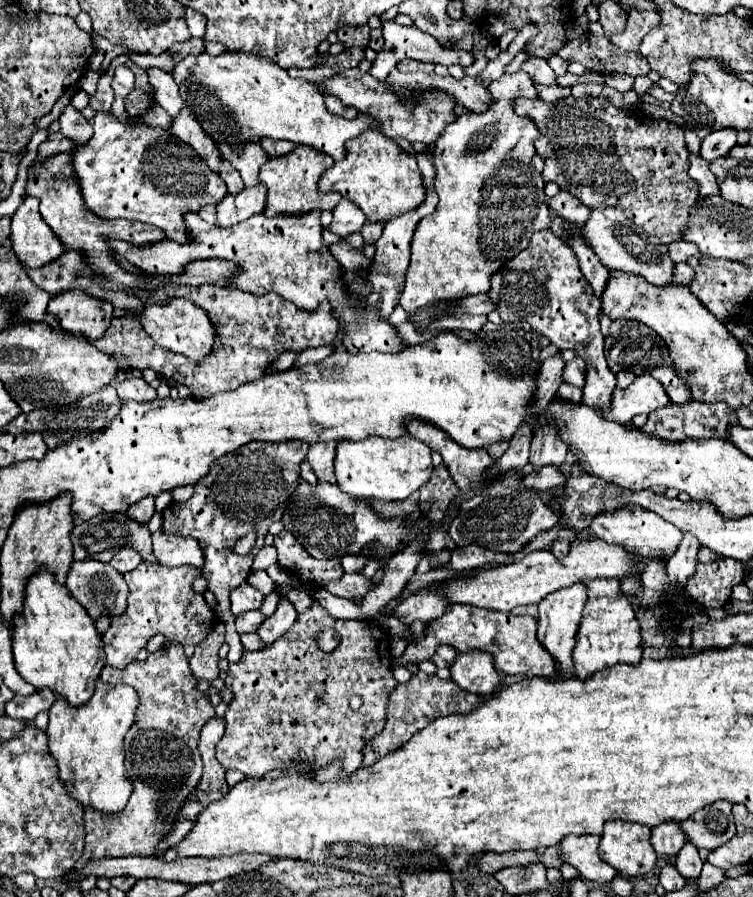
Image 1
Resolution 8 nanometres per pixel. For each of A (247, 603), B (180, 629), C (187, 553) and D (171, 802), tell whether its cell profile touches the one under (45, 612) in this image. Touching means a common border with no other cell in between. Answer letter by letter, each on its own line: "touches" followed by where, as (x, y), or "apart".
A: apart
B: touches (103, 649)
C: apart
D: touches (101, 670)

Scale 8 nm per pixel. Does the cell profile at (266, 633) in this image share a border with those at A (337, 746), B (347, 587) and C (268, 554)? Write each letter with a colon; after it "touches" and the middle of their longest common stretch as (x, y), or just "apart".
A: touches (285, 632)
B: apart
C: apart

